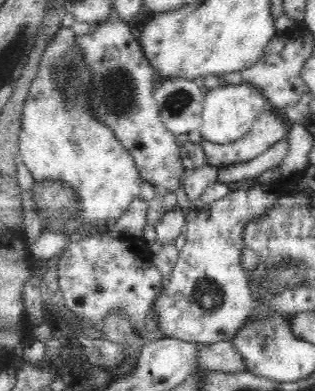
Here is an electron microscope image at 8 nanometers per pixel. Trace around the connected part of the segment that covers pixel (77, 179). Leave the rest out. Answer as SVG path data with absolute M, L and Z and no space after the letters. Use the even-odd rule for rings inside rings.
M60 27L55 39L46 45L39 71L30 85L28 97L22 113L22 128L19 136L19 159L25 163L32 173L34 181L47 180L62 183L76 193L79 213L77 218L91 221L91 230L98 230L97 221L114 222L119 219L130 203L140 197L139 170L136 168L133 156L123 147L118 137L107 125L97 121L88 110L85 99L90 95L91 74L84 64L75 44L75 33L72 27Z

